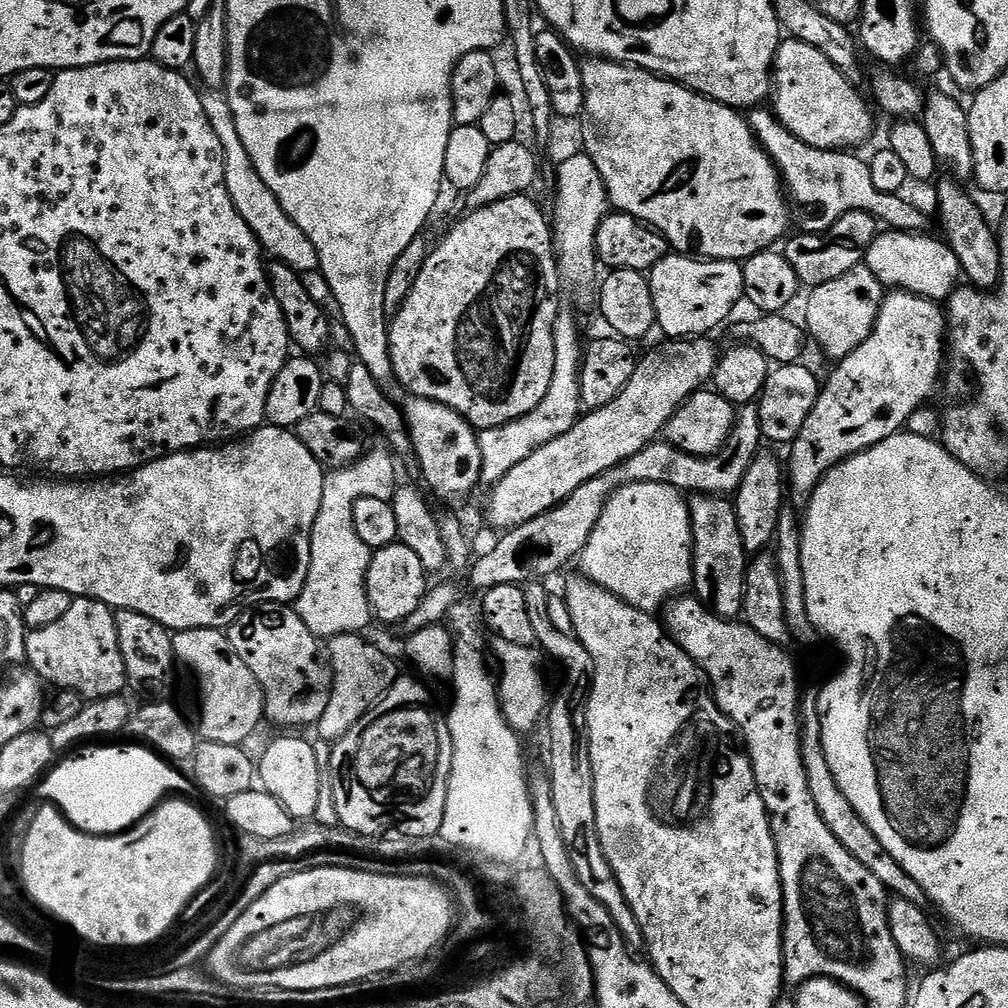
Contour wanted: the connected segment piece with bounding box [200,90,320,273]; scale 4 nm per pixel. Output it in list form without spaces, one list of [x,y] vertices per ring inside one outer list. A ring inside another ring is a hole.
[[[208,90],[200,97],[202,106],[206,110],[206,118],[218,134],[218,142],[222,142],[224,151],[224,173],[226,174],[226,190],[230,190],[230,202],[234,202],[234,210],[242,214],[242,222],[246,222],[248,231],[256,236],[261,249],[273,261],[290,266],[298,273],[314,271],[320,267],[318,250],[302,230],[282,210],[278,198],[274,198],[274,190],[262,182],[262,174],[254,170],[254,162],[250,162],[250,154],[246,154],[246,146],[242,146],[242,138],[238,134],[238,126],[234,126],[234,114],[228,105],[228,97],[223,91]]]

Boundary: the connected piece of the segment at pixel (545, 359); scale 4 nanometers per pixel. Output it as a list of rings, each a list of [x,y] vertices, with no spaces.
[[[525,194],[523,196],[511,196],[510,198],[502,198],[502,202],[494,202],[487,204],[485,208],[477,208],[469,211],[468,217],[465,220],[460,220],[444,237],[440,240],[440,245],[433,247],[425,258],[425,264],[422,266],[421,273],[418,274],[417,281],[414,282],[413,289],[410,290],[409,296],[402,302],[401,309],[398,310],[396,316],[391,317],[388,325],[388,333],[390,334],[390,358],[392,359],[392,371],[395,379],[400,380],[400,384],[404,388],[409,388],[413,397],[421,400],[433,400],[439,404],[445,404],[447,408],[452,408],[458,415],[464,416],[468,423],[477,430],[485,428],[497,428],[503,424],[508,424],[511,420],[522,418],[526,414],[530,414],[530,410],[534,410],[534,406],[538,406],[538,402],[542,402],[542,398],[546,398],[546,390],[550,390],[550,378],[554,378],[554,322],[560,317],[562,305],[560,305],[560,288],[562,289],[562,281],[560,279],[560,268],[556,265],[556,254],[552,242],[552,226],[546,212],[543,212],[538,205],[532,201],[531,195]]]

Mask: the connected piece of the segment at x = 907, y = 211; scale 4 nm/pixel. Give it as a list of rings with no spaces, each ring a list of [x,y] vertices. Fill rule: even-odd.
[[[757,106],[747,113],[746,119],[758,143],[776,163],[780,179],[793,205],[801,204],[813,212],[811,231],[825,232],[842,214],[869,212],[881,225],[898,232],[920,232],[924,216],[916,204],[903,200],[903,195],[883,193],[874,186],[870,164],[862,161],[852,150],[815,148],[802,138],[790,134],[786,126],[767,107]]]

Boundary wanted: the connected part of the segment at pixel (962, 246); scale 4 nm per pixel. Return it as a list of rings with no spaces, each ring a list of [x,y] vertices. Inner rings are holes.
[[[947,178],[936,188],[936,208],[940,211],[940,224],[944,227],[943,239],[958,254],[963,275],[969,285],[981,290],[1000,283],[1002,262],[1000,241],[997,233],[988,225],[984,212],[972,201],[972,196],[963,188],[961,181]]]

